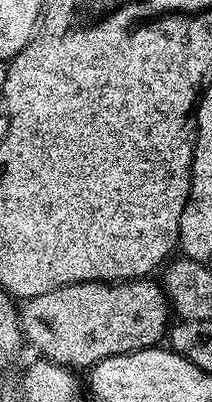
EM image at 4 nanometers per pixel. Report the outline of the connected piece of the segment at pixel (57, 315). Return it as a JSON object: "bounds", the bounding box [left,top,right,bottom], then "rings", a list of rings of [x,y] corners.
{"bounds":[21,277,169,369],"rings":[[[144,277],[121,283],[74,283],[28,299],[21,307],[24,340],[28,344],[32,343],[43,354],[40,356],[44,360],[72,369],[90,369],[102,359],[128,355],[162,344],[169,331],[169,300],[162,286],[153,280],[154,278]]]}

